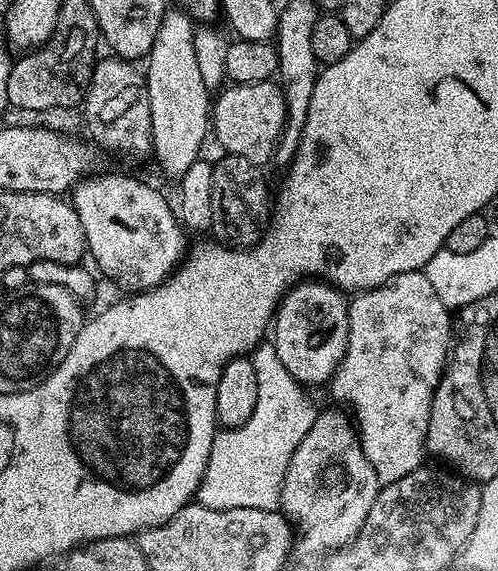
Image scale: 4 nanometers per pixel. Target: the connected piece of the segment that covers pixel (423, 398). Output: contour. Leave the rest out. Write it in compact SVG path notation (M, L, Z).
M412 270L411 272L403 272L399 276L395 276L391 281L384 282L373 290L362 290L354 293L349 304L347 328L349 331L347 332L345 355L341 363L337 365L337 371L334 372L332 378L327 383L327 391L329 390L330 396L335 401L346 402L347 405L353 406L351 414L355 419L357 436L361 439L363 456L367 456L367 460L371 460L371 468L375 468L375 476L378 483L384 484L394 482L395 480L403 480L403 476L422 469L424 462L421 461L427 458L425 437L427 436L427 424L431 416L433 393L437 391L437 385L441 375L445 373L451 353L451 311L443 304L443 300L439 300L439 296L435 293L435 288L431 288L431 280L427 280L425 273L419 270Z

